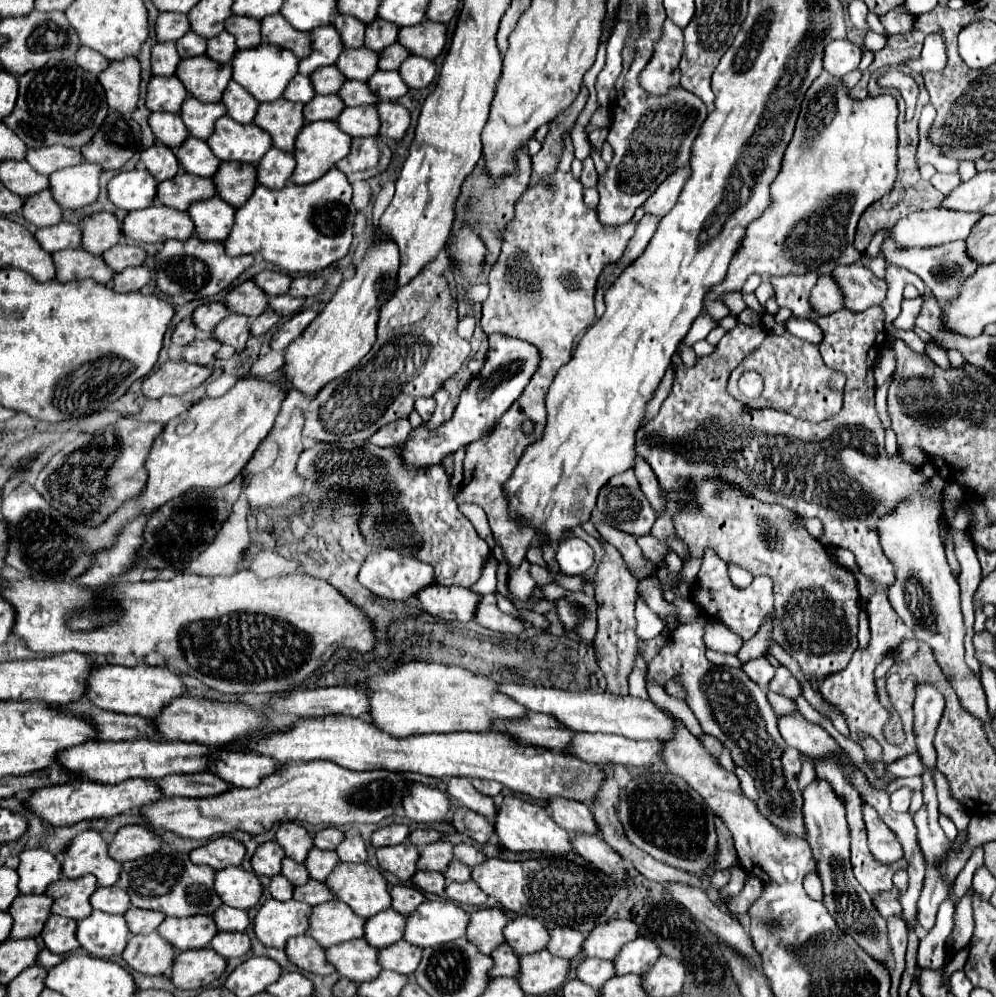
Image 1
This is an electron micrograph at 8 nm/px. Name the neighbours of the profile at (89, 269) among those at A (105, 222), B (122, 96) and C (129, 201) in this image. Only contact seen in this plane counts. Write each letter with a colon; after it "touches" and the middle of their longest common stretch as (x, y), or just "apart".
A: touches (90, 252)
B: apart
C: apart

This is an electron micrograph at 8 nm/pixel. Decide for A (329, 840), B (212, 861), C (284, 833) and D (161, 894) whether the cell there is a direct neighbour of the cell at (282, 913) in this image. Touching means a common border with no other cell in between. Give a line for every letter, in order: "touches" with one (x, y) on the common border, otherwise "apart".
A: apart
B: apart
C: apart
D: apart

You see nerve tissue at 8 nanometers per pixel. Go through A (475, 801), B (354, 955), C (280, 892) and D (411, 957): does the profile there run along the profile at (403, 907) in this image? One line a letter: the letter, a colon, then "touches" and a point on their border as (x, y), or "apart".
A: apart
B: apart
C: apart
D: apart

